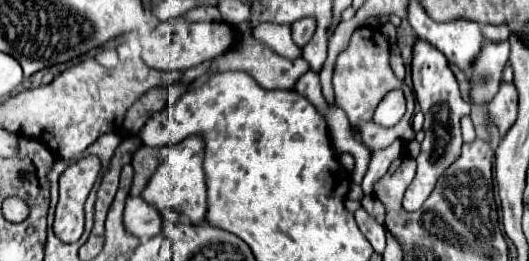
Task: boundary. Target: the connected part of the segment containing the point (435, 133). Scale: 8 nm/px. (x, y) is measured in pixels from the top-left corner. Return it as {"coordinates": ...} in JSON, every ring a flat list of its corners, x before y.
{"coordinates":[[423,40,414,44,411,72,413,72,415,96,417,96,421,112,425,114,425,124,423,124,425,140,421,142,421,154,417,156,415,180,409,184,405,198,403,198,403,208,407,212,419,210,423,206,427,196,433,192,437,180,461,156,461,146,463,146,461,118,471,112,471,106,467,102,463,102,463,98,459,94,459,84,447,64,447,58,437,48,433,48,431,44,427,44]]}

